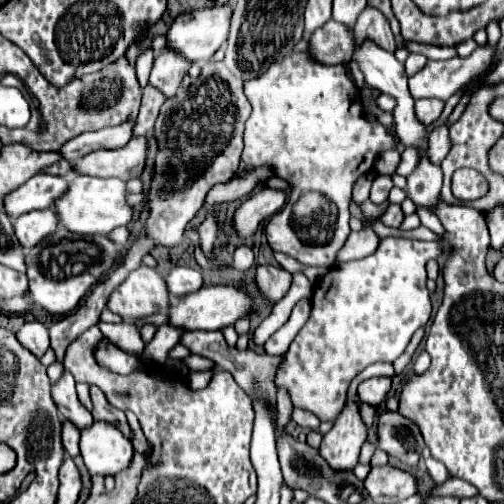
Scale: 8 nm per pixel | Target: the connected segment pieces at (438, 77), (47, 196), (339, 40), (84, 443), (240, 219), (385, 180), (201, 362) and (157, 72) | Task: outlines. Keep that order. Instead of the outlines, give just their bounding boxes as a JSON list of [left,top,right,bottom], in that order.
[[410,46,494,100],[4,174,68,216],[310,20,354,64],[80,422,134,491],[234,188,286,238],[370,176,392,204],[184,354,216,370],[150,50,192,98]]

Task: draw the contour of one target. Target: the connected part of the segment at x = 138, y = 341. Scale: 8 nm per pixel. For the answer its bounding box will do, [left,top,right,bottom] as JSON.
[100,322,144,356]

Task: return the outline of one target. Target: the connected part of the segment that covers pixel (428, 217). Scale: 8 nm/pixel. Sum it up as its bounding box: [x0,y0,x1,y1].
[416,206,445,237]

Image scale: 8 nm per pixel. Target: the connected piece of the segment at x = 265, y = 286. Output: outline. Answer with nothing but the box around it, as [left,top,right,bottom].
[255,265,292,304]

